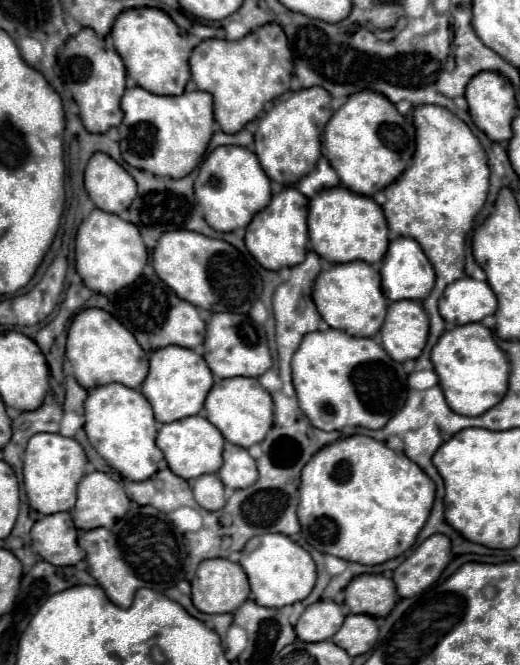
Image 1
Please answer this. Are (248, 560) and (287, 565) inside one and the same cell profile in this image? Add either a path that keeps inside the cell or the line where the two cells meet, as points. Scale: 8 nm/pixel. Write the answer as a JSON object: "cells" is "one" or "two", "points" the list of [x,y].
{"cells":"one","points":[[284,564]]}

